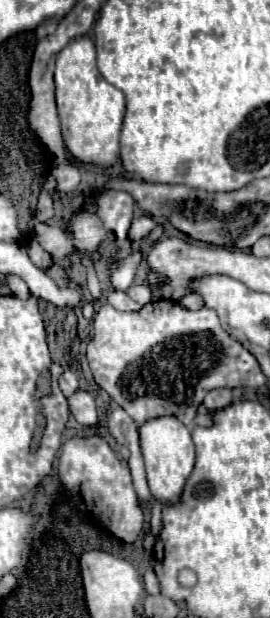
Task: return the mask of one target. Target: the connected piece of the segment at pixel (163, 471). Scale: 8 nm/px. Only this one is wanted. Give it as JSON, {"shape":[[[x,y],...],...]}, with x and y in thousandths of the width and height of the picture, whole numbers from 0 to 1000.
{"shape":[[[607,672],[607,675],[548,678],[511,691],[511,697],[519,697],[519,723],[541,752],[556,798],[600,814],[659,811],[674,801],[674,788],[719,756],[719,717],[704,707],[704,694],[652,675]]]}

